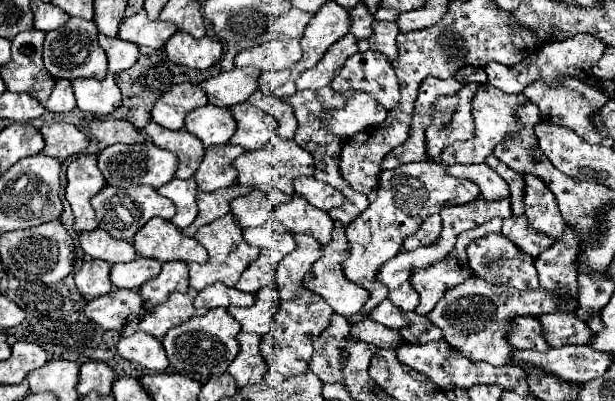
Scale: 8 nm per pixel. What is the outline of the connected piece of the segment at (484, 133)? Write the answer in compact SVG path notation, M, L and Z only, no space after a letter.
M482 85L476 91L474 103L472 103L472 117L474 117L474 127L476 127L474 139L446 147L442 151L442 161L448 163L448 165L454 165L454 163L464 163L464 165L466 163L484 163L492 155L494 145L500 143L506 137L506 131L510 131L510 127L518 127L518 123L514 123L514 107L518 103L524 103L524 101L526 101L526 97L522 93L510 95L510 93L498 91L490 85Z

